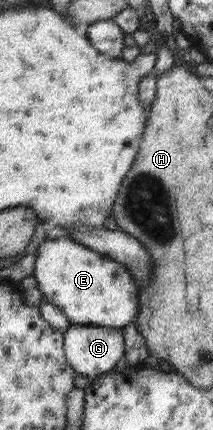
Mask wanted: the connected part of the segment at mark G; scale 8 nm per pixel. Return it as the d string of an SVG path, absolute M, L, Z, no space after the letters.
M71 323L65 335L66 359L78 375L85 375L94 380L100 375L109 373L117 361L123 357L123 330L115 327L93 327L93 325L77 325Z

